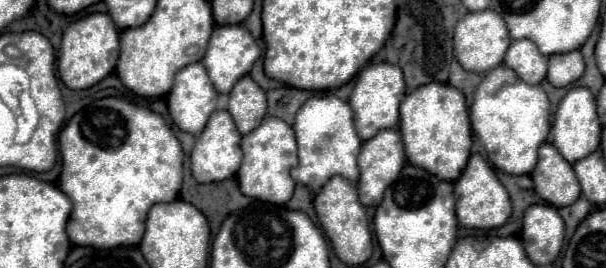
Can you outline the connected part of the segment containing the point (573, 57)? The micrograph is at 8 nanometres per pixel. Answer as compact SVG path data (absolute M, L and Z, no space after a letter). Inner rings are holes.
M579 50L549 56L547 80L553 86L569 86L575 80L579 80L583 76L583 72L585 72L585 62L583 62L583 56Z

